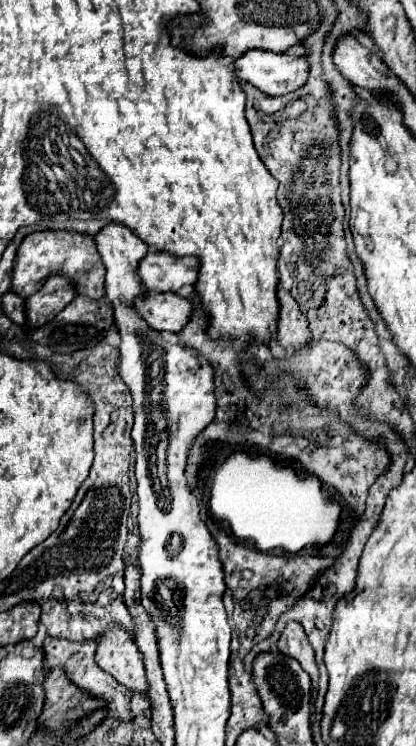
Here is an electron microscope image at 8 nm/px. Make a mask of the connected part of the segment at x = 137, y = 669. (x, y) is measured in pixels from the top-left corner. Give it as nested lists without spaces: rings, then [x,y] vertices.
[[[124,630],[106,632],[100,638],[96,662],[104,672],[112,674],[128,690],[148,694],[148,680],[142,654],[134,644],[132,636],[128,636]]]

